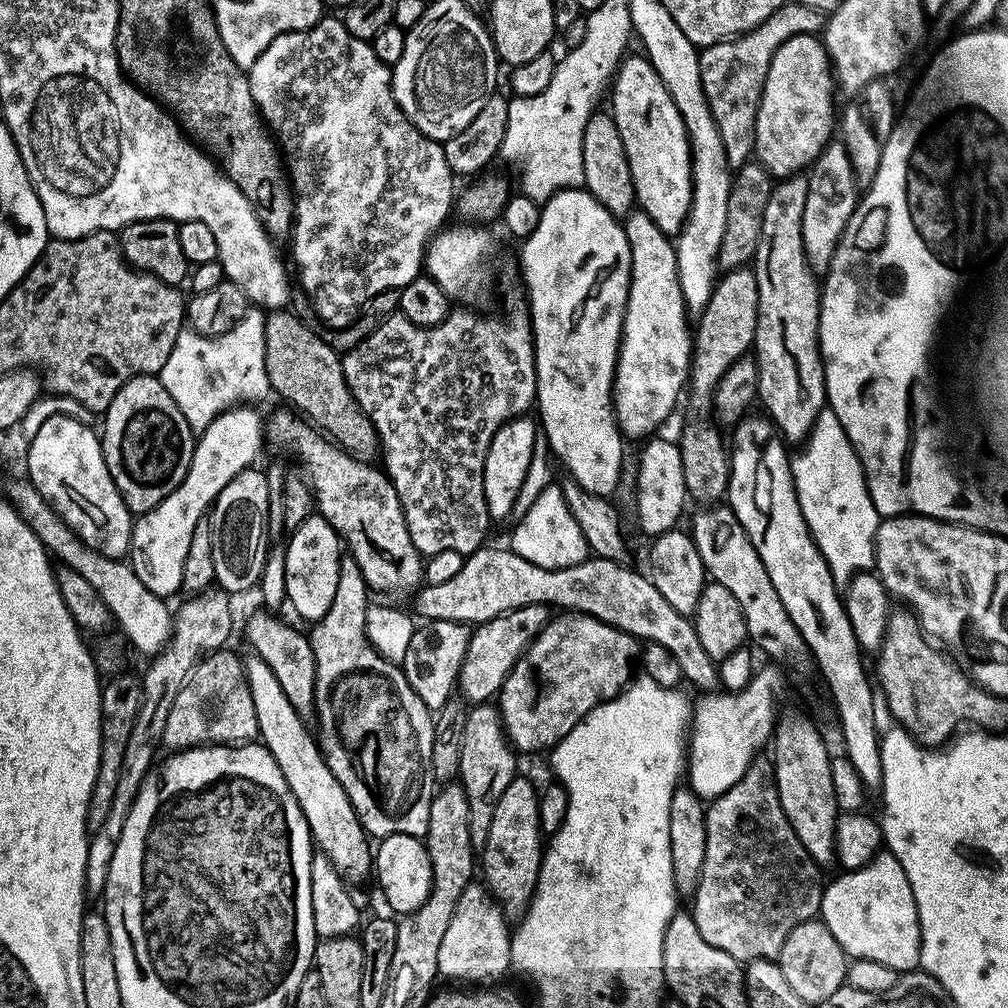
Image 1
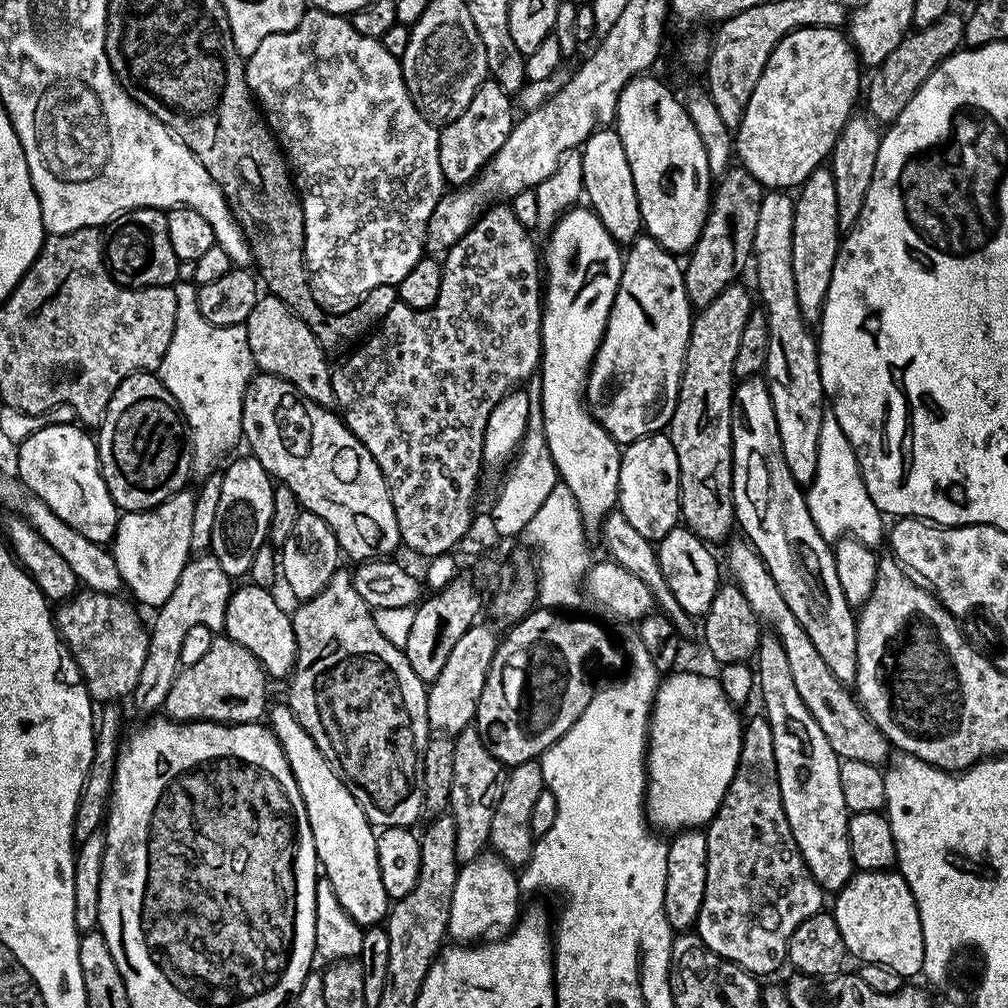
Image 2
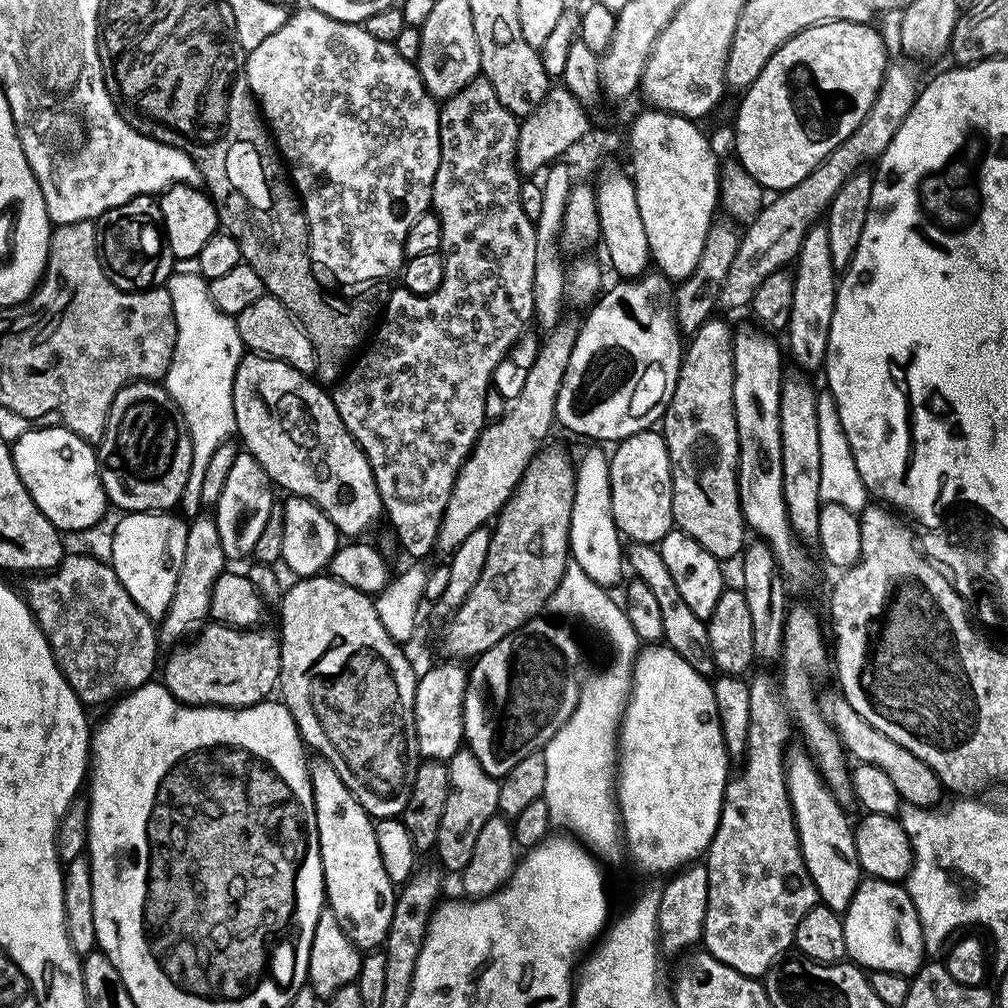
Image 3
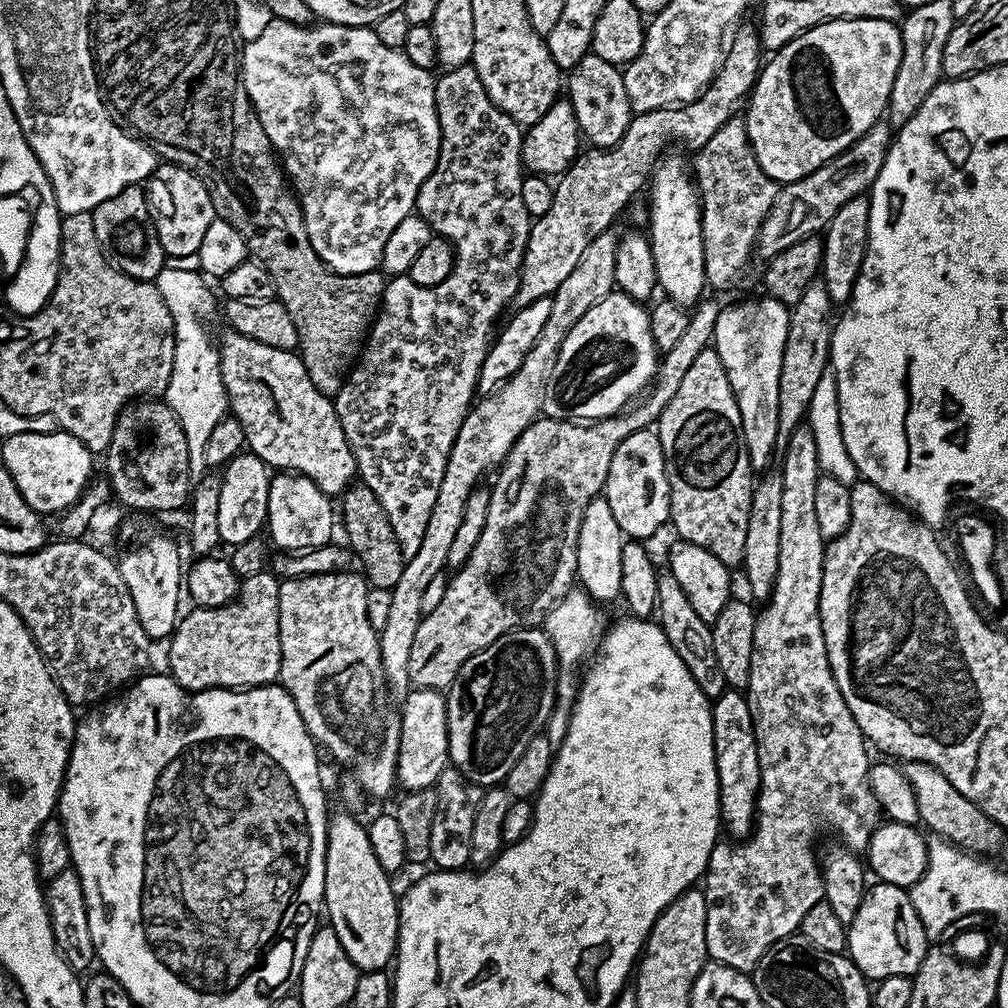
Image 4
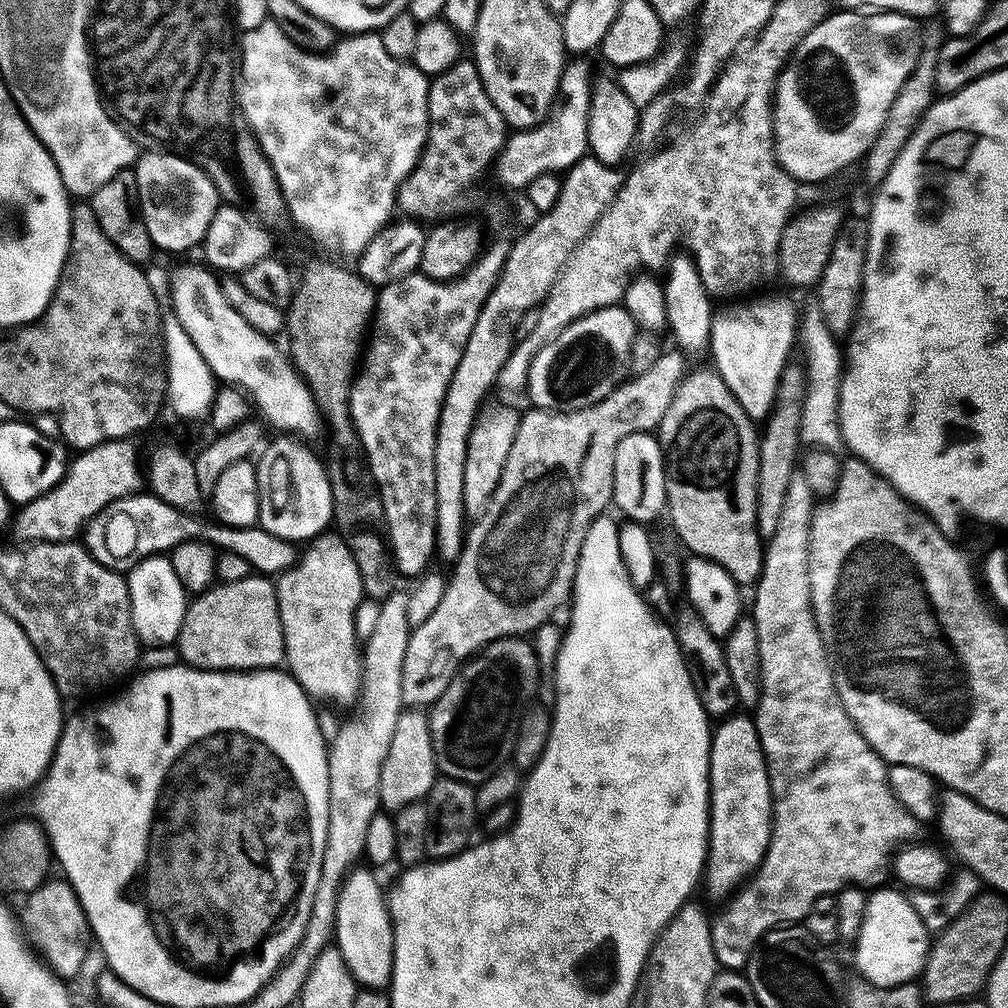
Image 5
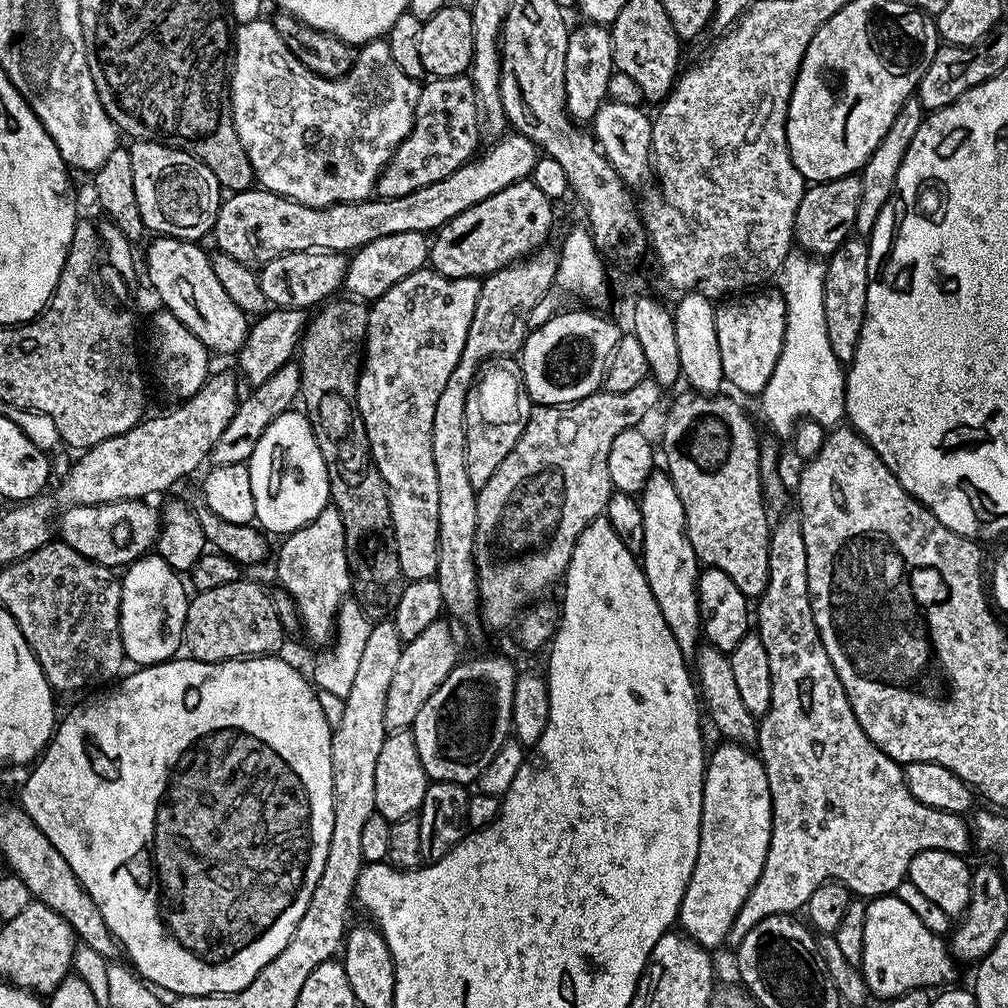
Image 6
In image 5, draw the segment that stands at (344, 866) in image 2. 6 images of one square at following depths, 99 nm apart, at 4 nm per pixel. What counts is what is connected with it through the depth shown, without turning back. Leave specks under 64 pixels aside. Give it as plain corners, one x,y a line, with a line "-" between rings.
357,866
348,873
338,894
334,947
346,958
346,966
361,989
384,990
392,982
394,962
394,934
388,913
386,888
376,881
376,876
364,866

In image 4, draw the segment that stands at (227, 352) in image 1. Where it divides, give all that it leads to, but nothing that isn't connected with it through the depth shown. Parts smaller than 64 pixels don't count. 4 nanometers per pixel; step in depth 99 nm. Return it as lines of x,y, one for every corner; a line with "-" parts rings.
165,266
156,275
154,283
158,294
162,294
162,302
166,302
166,310
170,310
170,318
174,318
176,335
174,370
163,399
170,406
170,410
174,410
182,426
182,434
186,434
188,471
191,479
197,481
206,474
204,455
210,434
213,433
214,426
226,416
229,407
220,369
220,348
217,341
216,344
212,341
212,336
204,325
215,312
217,315
218,300
216,304
211,290
208,289
209,281
195,267
192,268

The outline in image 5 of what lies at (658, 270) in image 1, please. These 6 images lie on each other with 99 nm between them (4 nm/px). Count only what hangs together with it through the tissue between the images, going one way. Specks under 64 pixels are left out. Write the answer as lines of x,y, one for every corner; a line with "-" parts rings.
623,306
595,309
586,313
580,320
574,321
561,330
552,342
542,346
529,367
526,396
537,408
549,408
552,412
573,412
586,406
594,406
606,394
610,394
624,383
630,372
630,350
634,346
637,326

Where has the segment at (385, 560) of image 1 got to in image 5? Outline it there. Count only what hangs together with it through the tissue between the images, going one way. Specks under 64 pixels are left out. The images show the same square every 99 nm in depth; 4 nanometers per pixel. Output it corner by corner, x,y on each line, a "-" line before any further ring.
180,264
170,272
172,282
172,312
178,318
178,322
182,322
182,330
186,330
186,334
190,334
190,342
194,342
194,346
198,346
198,354
202,354
202,358
206,362
206,366
210,366
213,376
221,385
232,385
234,388
241,390
244,396
250,401
251,407
260,411
259,419
263,421
269,429
277,428
275,431
280,434
291,434
297,438
309,438
308,436
316,436
322,432
322,417
320,407
316,404
316,399
312,396
312,391
308,389
308,384
301,378
300,373
296,370
296,365
292,363
289,353
283,347
276,345
277,341
270,336
264,336
258,330
254,330
254,326
250,326
250,322
246,322
242,318
242,314
238,314
238,310
234,310
234,306
230,306
230,302
226,302
226,294
222,294
220,289
220,280
215,271
209,270
207,267
196,264

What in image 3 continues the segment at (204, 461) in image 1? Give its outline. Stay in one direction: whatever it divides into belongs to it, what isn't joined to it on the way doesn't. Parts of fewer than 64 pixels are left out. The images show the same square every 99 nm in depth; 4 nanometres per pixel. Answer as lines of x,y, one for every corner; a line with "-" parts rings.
172,510
129,512
119,518
112,536
112,569
118,574
118,582
122,582
126,594
134,598
149,620
159,622
174,598
174,586
178,586
178,570
182,570
182,554
186,554
188,524

